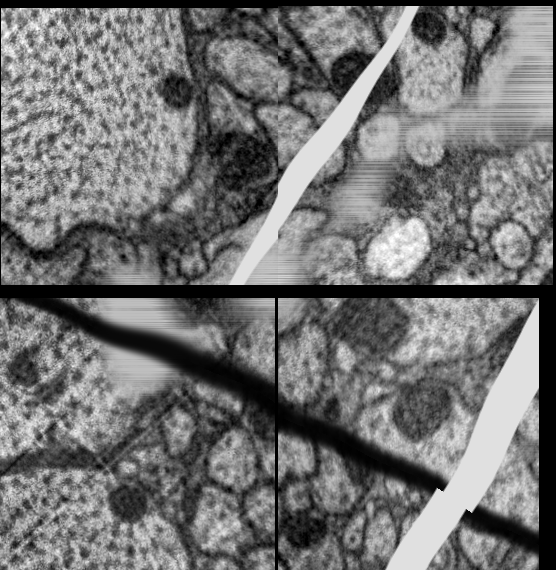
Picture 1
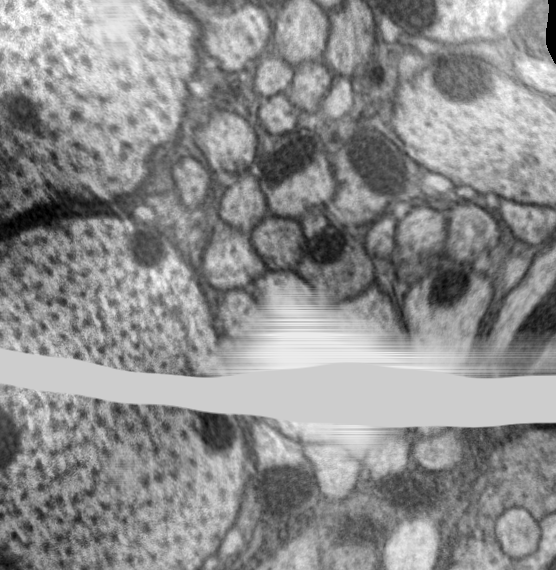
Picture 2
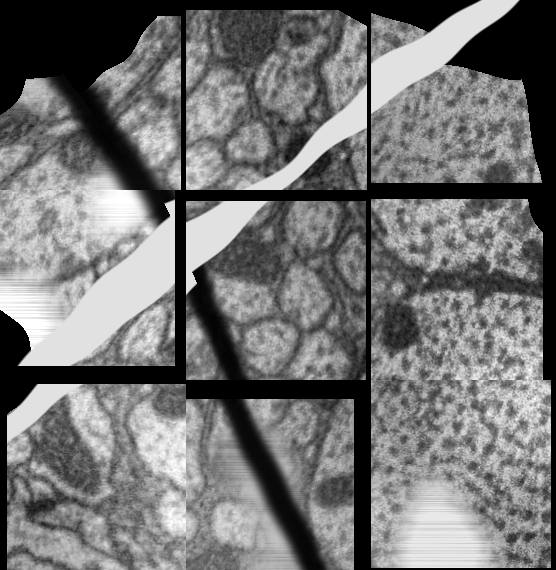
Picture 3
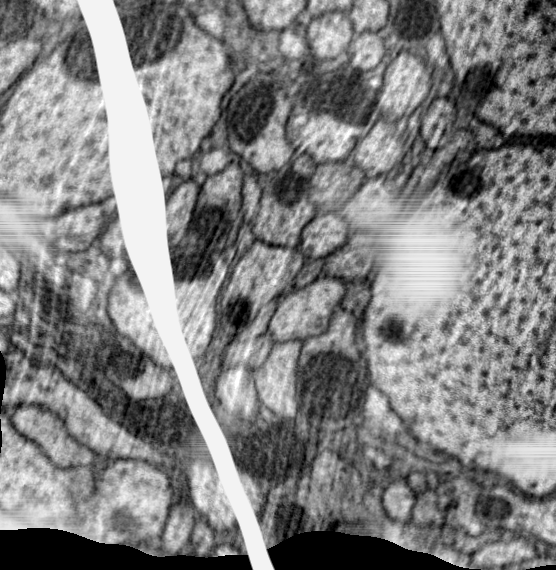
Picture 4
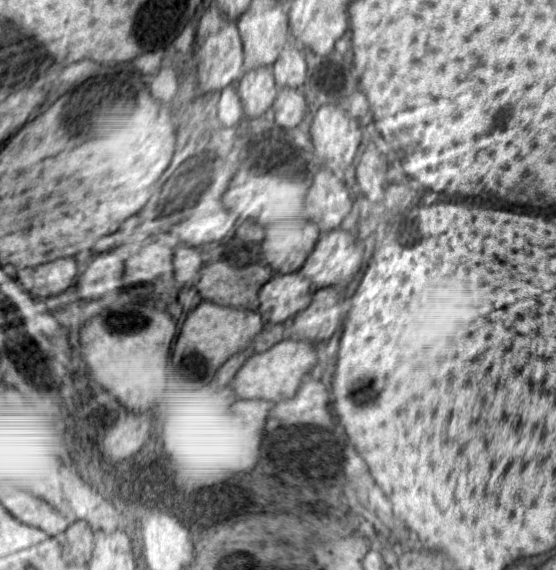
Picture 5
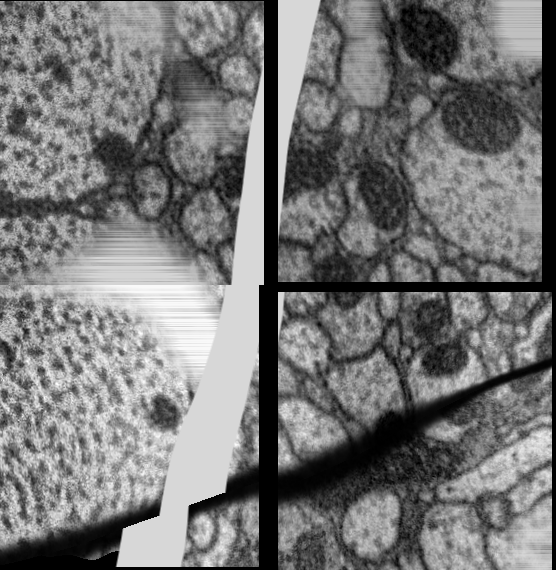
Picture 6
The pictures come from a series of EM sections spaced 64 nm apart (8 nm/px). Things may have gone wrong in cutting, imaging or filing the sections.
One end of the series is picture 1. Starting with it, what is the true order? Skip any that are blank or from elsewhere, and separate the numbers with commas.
1, 2, 3, 5, 6, 4

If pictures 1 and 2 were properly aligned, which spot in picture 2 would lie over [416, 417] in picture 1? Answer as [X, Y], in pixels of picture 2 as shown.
[456, 83]

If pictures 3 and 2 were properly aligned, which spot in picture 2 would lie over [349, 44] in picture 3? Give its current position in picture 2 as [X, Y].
[155, 0]

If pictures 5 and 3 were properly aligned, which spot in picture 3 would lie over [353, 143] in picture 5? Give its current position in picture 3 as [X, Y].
[332, 231]

